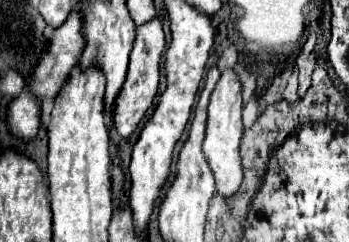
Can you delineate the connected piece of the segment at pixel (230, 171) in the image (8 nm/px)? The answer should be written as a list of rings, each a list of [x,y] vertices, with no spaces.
[[[223,72],[209,104],[209,118],[207,118],[207,132],[203,142],[203,154],[207,158],[207,164],[215,178],[215,190],[225,200],[231,200],[243,180],[243,168],[241,168],[241,156],[239,156],[239,142],[243,136],[241,126],[241,84],[237,80],[235,72]]]

